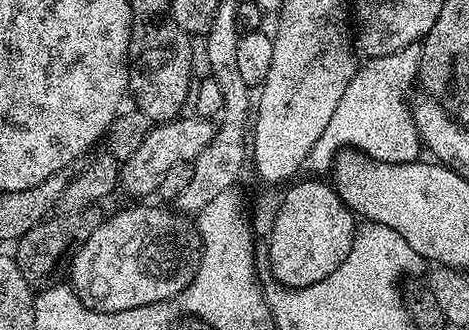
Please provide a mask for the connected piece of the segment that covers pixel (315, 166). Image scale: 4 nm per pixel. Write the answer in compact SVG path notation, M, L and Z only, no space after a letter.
M421 42L411 43L405 50L380 56L356 71L333 112L333 118L308 156L308 169L315 171L312 173L321 174L325 168L330 169L344 148L355 149L375 161L389 164L409 164L420 157L423 147L419 132L414 123L405 120L403 86L407 81L416 81L422 53Z

